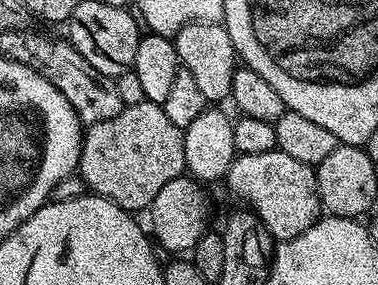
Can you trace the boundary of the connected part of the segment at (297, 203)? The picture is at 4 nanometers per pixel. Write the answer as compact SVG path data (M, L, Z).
M275 149L271 152L259 152L258 154L237 154L233 163L229 166L227 183L241 198L246 198L253 213L259 216L259 220L265 226L265 231L280 244L307 232L322 217L321 201L319 200L319 188L317 187L317 171L314 167L303 164L299 160L287 156L287 152Z

